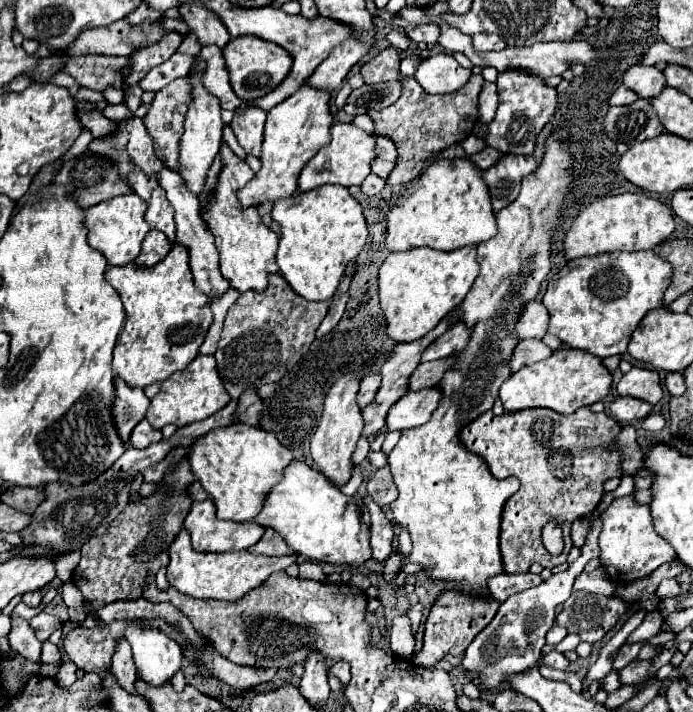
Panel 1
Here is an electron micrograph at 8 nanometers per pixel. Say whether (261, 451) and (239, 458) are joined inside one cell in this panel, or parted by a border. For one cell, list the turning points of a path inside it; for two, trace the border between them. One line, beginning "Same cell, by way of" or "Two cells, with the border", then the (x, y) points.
Same cell, by way of (250, 460)

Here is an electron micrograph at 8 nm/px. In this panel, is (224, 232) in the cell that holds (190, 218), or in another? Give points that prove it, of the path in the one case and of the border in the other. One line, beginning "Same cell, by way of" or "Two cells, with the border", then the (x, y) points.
Two cells, with the border (201, 207), (203, 219), (209, 225), (209, 229), (215, 238), (221, 273), (225, 279), (229, 280), (230, 287)

